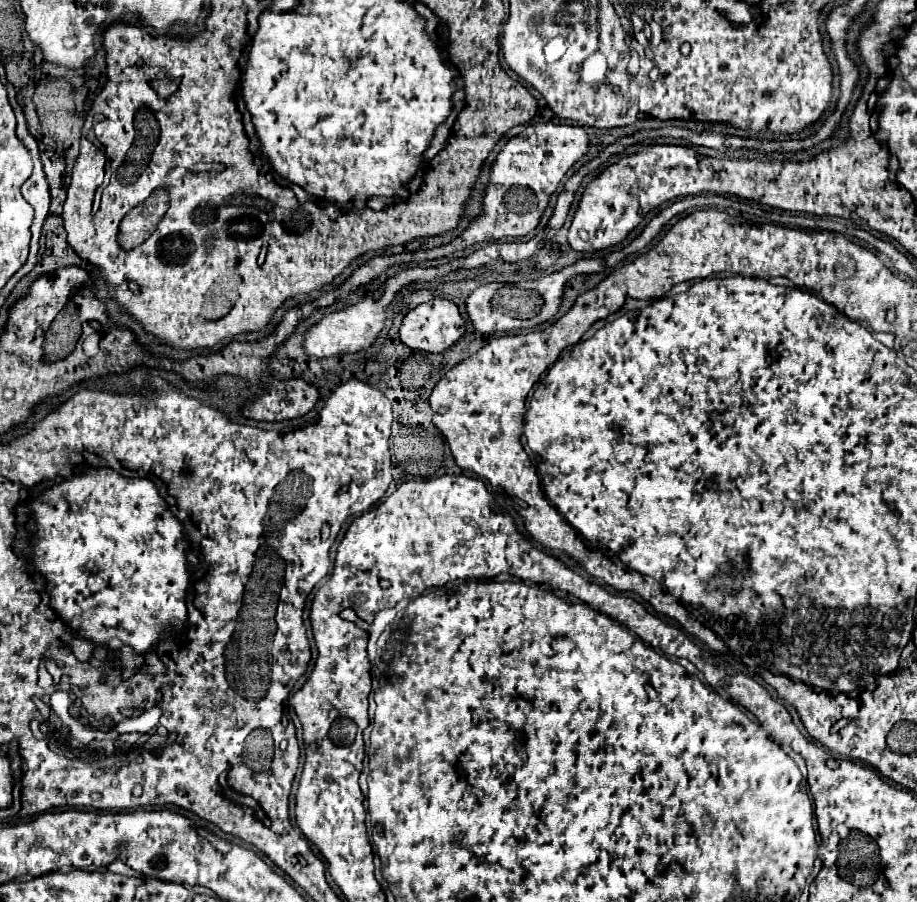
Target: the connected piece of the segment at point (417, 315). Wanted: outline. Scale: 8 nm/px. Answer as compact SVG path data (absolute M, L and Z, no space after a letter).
M434 299L430 303L422 303L416 309L408 311L400 327L400 339L404 345L424 353L444 353L454 347L466 333L464 317L458 313L458 307L446 299Z

